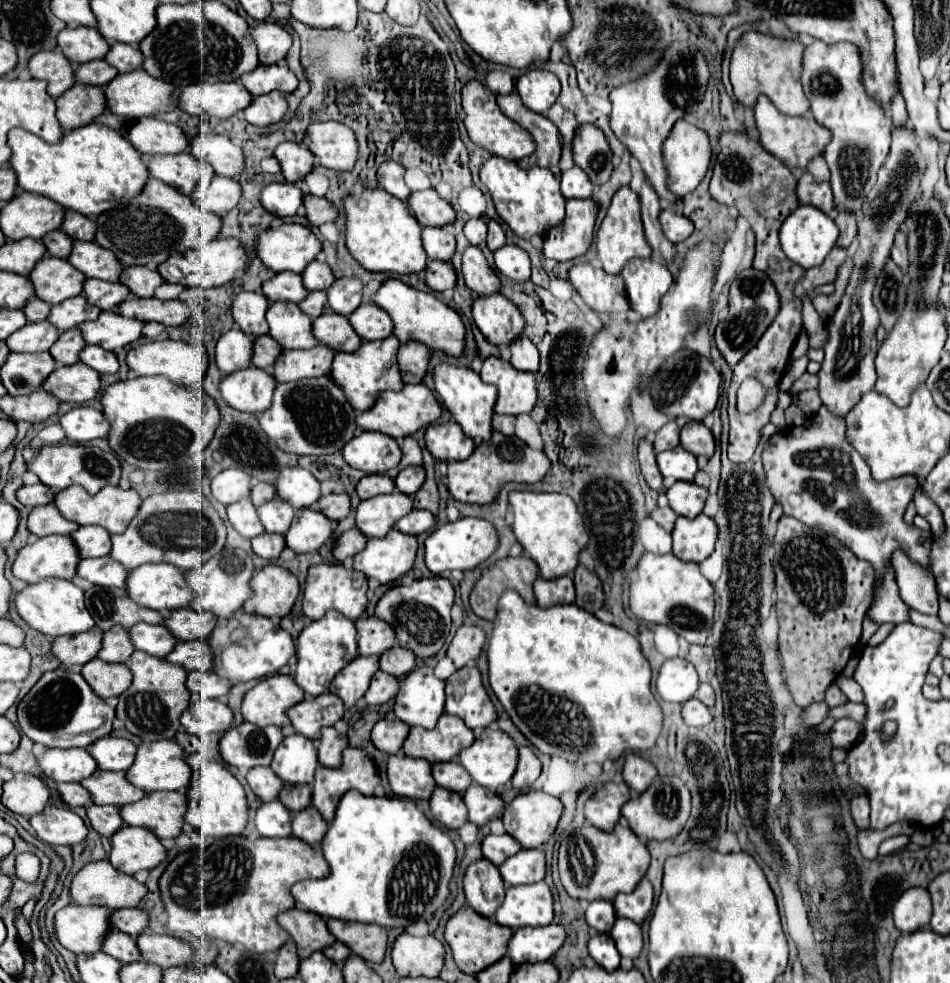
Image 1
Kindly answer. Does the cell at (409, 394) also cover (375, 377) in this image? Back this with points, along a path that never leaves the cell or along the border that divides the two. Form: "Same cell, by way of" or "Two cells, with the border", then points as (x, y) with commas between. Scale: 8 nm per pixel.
Two cells, with the border (355, 412), (371, 409), (380, 393), (387, 390), (399, 391), (405, 384)

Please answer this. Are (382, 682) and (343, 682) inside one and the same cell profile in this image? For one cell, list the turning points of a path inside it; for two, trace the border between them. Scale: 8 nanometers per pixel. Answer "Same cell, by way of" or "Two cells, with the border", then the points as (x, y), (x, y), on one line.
Two cells, with the border (362, 703), (364, 695), (366, 694), (366, 691), (368, 691), (369, 689), (374, 673), (376, 673), (376, 671), (379, 670)

